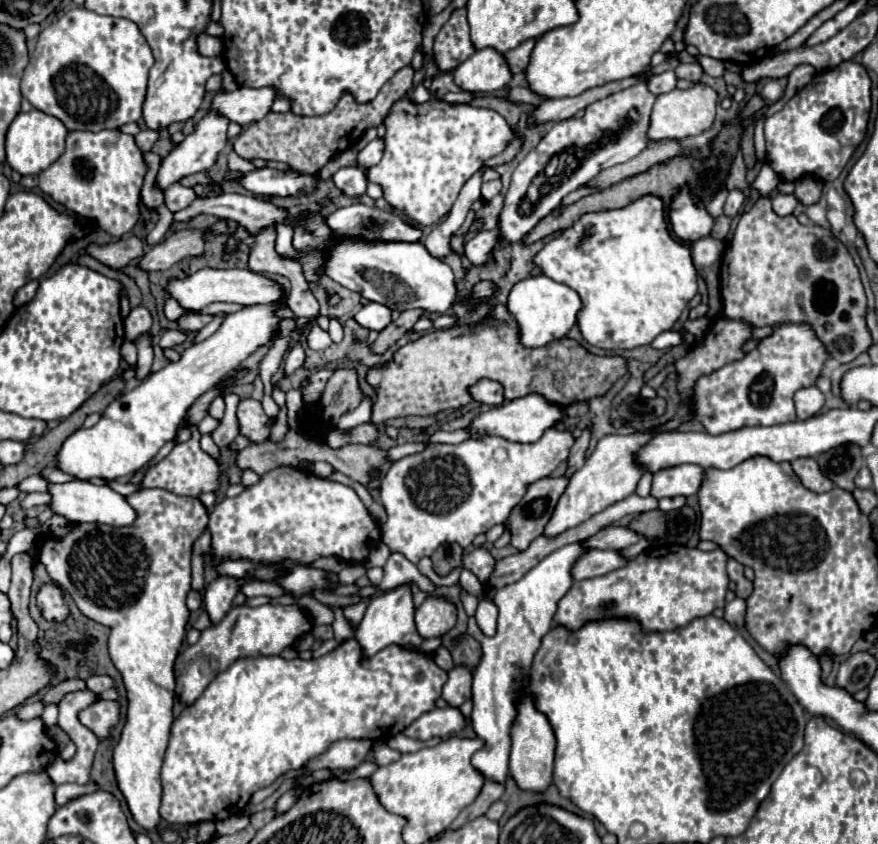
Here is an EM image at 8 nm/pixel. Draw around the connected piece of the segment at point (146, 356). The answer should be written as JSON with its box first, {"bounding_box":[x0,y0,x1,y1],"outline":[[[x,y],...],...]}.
{"bounding_box":[134,335,152,381],"outline":[[[148,335],[140,337],[140,341],[134,341],[138,347],[138,363],[136,363],[136,379],[144,381],[146,375],[150,373],[152,365],[152,341]]]}

